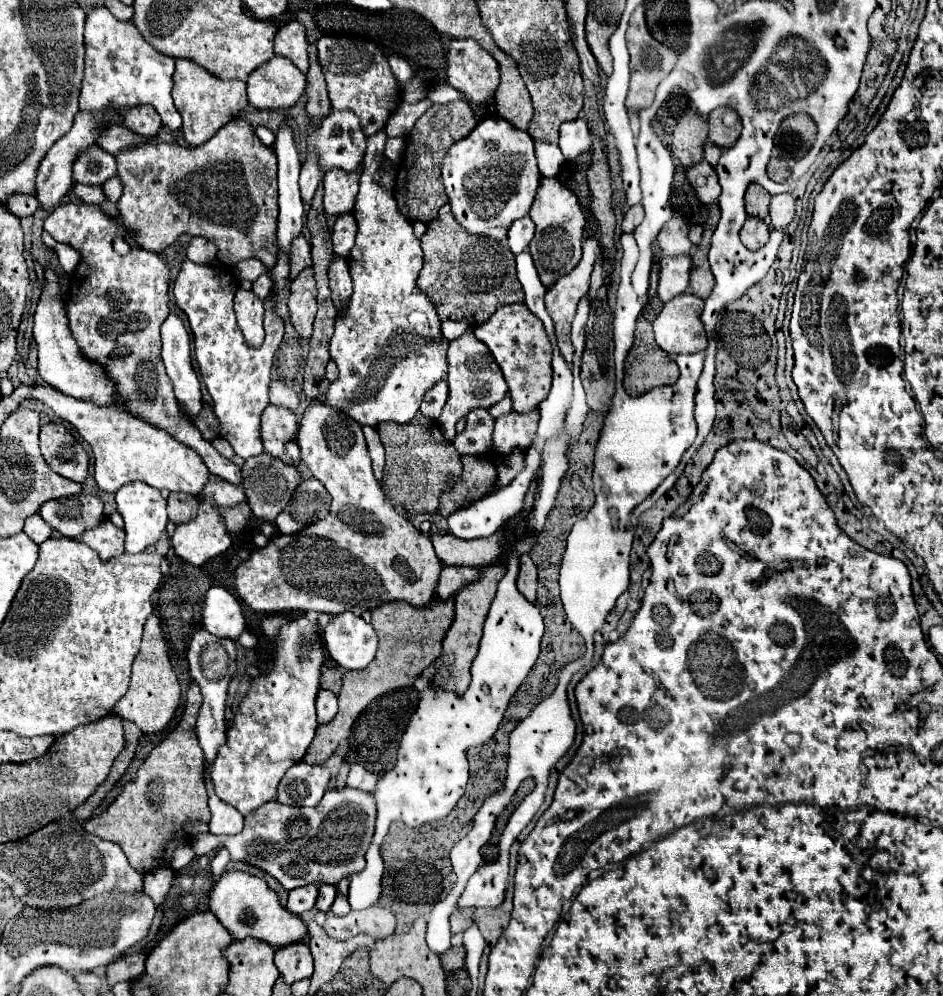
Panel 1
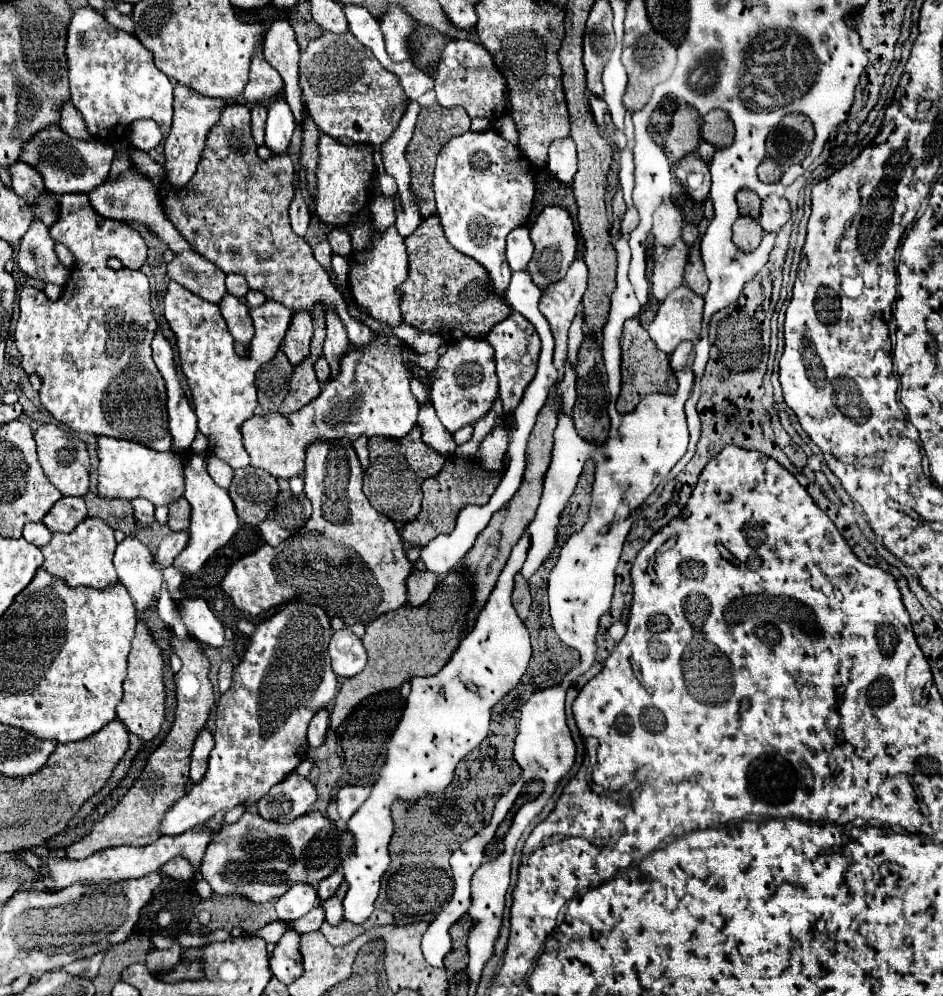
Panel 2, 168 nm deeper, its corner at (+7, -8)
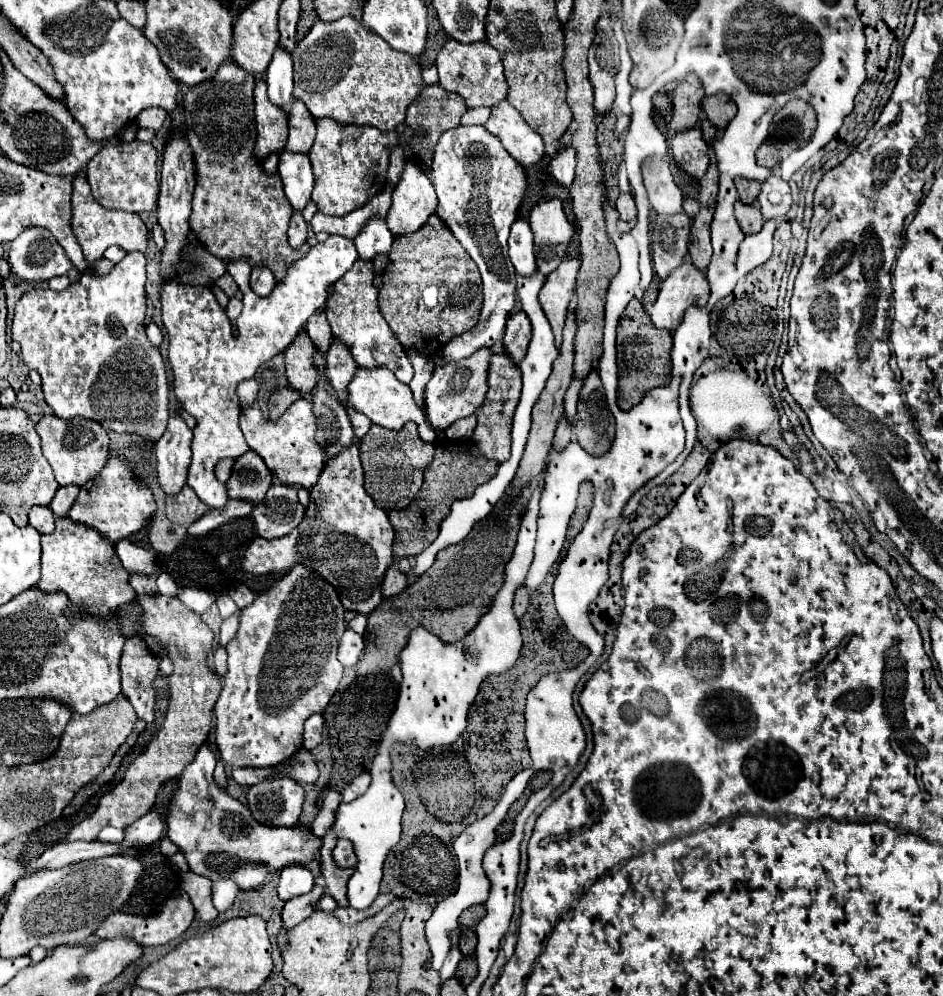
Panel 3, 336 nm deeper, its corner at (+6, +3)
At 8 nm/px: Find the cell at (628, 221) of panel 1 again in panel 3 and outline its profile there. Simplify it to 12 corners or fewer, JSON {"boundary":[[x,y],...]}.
{"boundary":[[621,193],[615,207],[623,221],[637,217],[631,193]]}

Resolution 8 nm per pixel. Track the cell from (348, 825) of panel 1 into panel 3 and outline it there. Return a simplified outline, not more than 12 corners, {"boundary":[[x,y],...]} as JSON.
{"boundary":[[203,743],[169,803],[189,869],[259,889],[317,859],[311,827],[263,825],[213,783]]}

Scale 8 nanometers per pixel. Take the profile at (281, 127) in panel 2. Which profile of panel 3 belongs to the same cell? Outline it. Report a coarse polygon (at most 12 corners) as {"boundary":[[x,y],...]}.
{"boundary":[[277,49],[265,73],[267,97],[277,107],[293,101],[293,63]]}

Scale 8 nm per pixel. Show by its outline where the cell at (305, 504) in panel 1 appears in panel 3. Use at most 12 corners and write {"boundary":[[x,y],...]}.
{"boundary":[[271,485],[253,509],[257,533],[285,537],[301,523],[305,507],[297,489]]}

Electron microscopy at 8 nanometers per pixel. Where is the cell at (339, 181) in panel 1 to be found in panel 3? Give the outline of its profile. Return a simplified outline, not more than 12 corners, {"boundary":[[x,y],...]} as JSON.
{"boundary":[[317,121],[313,201],[363,207],[385,185],[397,133]]}

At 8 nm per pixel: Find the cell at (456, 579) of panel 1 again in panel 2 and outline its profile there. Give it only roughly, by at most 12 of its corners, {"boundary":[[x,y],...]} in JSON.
{"boundary":[[410,572],[406,578],[408,606],[424,604],[438,576]]}

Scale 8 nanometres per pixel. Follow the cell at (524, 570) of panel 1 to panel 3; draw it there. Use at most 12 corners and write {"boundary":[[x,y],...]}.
{"boundary":[[525,585],[515,591],[515,615],[523,617],[529,605],[529,591]]}

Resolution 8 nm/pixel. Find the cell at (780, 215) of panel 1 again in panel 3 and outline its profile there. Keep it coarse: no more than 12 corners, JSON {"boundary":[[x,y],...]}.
{"boundary":[[771,175],[759,193],[765,219],[791,207],[787,181]]}

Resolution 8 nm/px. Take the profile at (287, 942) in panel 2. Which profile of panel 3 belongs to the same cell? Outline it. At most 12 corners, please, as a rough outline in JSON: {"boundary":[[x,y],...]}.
{"boundary":[[315,885],[309,893],[285,903],[277,945],[287,951],[289,929],[313,913],[323,895]]}

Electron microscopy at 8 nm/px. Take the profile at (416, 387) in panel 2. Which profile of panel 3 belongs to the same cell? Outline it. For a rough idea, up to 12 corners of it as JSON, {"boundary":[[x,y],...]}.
{"boundary":[[371,261],[333,285],[331,331],[359,367],[413,377],[379,311]]}

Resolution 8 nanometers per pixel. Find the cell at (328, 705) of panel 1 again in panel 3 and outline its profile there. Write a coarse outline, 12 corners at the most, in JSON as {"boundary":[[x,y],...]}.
{"boundary":[[315,713],[305,721],[303,747],[321,743],[323,715]]}

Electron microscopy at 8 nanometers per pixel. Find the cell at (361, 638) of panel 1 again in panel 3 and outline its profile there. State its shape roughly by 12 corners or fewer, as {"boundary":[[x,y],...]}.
{"boundary":[[345,629],[339,641],[339,661],[353,667],[363,655],[363,637]]}

